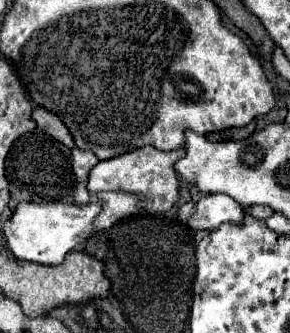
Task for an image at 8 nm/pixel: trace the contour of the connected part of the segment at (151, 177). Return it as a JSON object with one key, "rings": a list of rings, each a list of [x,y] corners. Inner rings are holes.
{"rings":[[[143,146],[143,148],[137,148],[129,154],[121,154],[117,158],[103,160],[91,170],[87,190],[91,194],[99,194],[99,192],[143,194],[151,200],[151,212],[167,212],[175,206],[175,202],[179,198],[179,190],[177,190],[179,180],[177,180],[177,174],[173,170],[173,164],[177,160],[181,160],[183,156],[185,156],[183,148],[163,152],[163,150],[155,150],[153,146]]]}

